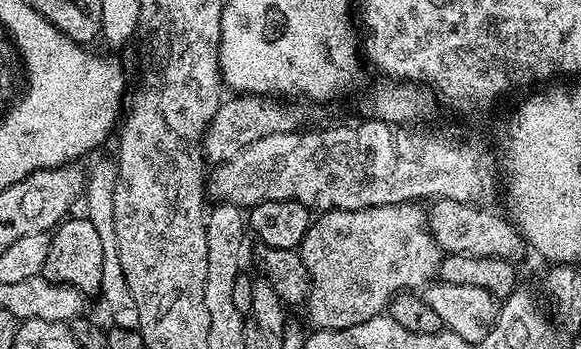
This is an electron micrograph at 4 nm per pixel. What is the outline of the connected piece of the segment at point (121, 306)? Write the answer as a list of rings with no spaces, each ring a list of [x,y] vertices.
[[[98,148],[88,155],[87,181],[85,183],[85,193],[83,195],[83,206],[87,211],[87,217],[91,224],[95,224],[95,232],[99,232],[99,240],[103,244],[103,280],[101,281],[100,297],[105,297],[105,306],[109,309],[109,322],[119,328],[139,327],[139,308],[135,308],[135,296],[131,296],[131,288],[127,288],[127,280],[123,276],[123,268],[119,264],[119,248],[117,247],[117,237],[115,236],[115,224],[113,223],[113,187],[117,185],[117,164],[112,157],[105,155],[104,149]]]

